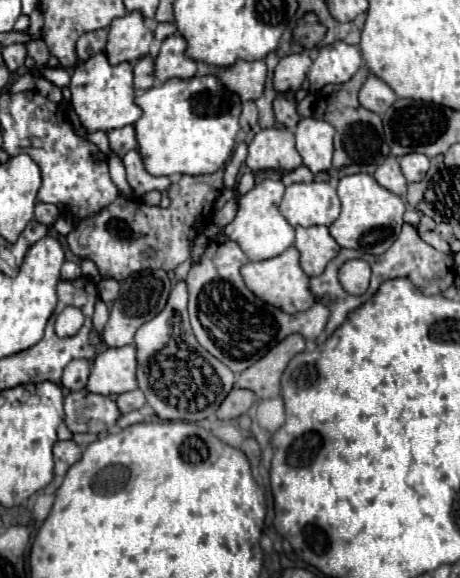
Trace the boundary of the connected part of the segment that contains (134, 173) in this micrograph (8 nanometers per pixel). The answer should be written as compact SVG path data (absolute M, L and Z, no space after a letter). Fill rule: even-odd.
M136 149L128 151L124 157L124 167L126 167L126 177L128 177L128 183L134 191L134 199L142 199L148 191L160 191L160 193L166 193L172 185L172 181L168 177L152 177L146 169L144 169L144 163L142 163L142 157Z

